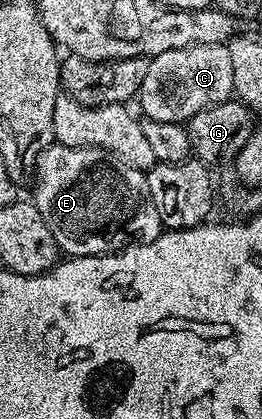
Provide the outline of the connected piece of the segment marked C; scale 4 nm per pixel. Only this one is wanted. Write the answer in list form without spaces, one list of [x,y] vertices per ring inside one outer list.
[[[228,44],[192,45],[179,47],[179,51],[163,51],[163,55],[150,60],[139,102],[148,120],[179,125],[189,122],[199,111],[228,101],[233,96],[233,72]]]

